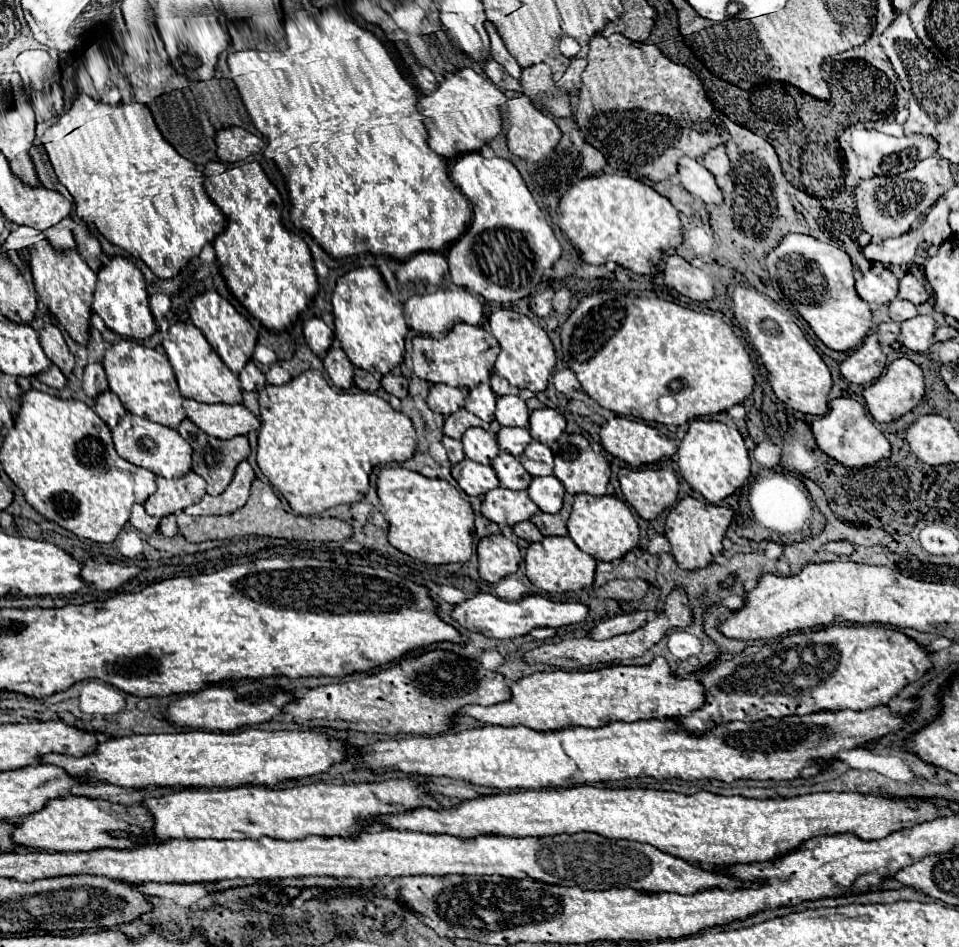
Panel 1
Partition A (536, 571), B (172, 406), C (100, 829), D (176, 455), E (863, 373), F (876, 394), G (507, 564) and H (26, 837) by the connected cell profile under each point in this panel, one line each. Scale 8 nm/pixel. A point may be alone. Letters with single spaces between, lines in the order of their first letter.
A
B
C H
D
E
F
G

